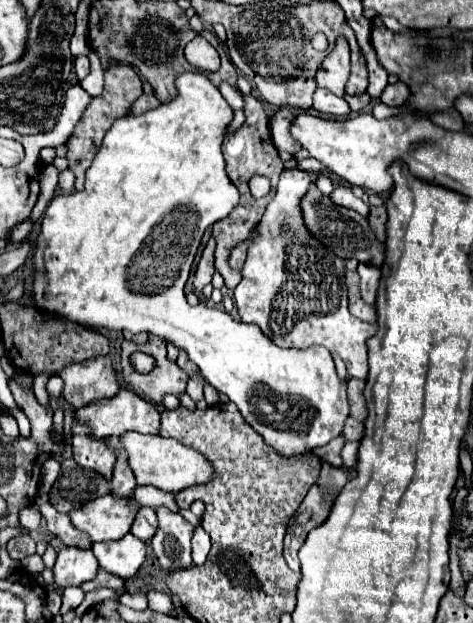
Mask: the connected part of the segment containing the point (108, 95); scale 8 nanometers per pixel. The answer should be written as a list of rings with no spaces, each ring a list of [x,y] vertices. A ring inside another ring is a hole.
[[[113,65],[105,71],[105,87],[103,93],[99,97],[93,97],[89,107],[85,109],[85,115],[81,115],[81,121],[77,123],[77,127],[73,129],[73,135],[67,139],[65,147],[67,147],[67,161],[69,161],[69,169],[75,173],[75,189],[81,191],[83,181],[85,181],[85,171],[89,169],[95,153],[101,147],[103,135],[107,133],[107,129],[113,125],[115,119],[119,119],[121,115],[127,115],[133,101],[143,93],[143,83],[139,79],[139,75],[135,73],[135,69],[131,65]]]

